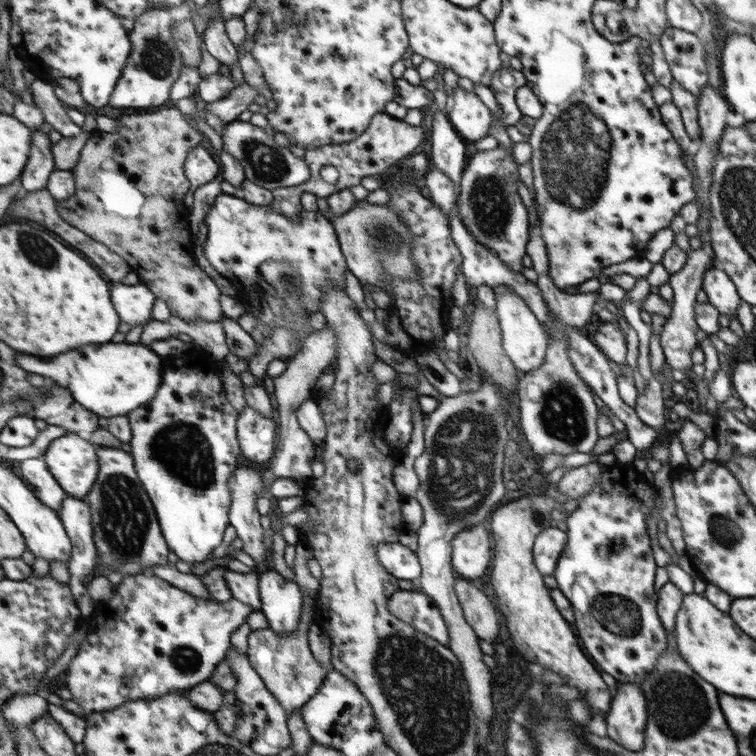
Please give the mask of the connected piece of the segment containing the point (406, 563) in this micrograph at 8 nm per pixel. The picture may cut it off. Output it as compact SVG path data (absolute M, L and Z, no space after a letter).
M398 542L378 544L375 560L385 572L399 580L415 582L420 577L420 565L416 553Z

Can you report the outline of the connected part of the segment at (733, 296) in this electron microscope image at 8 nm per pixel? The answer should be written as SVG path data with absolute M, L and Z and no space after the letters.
M717 265L704 272L701 289L707 295L707 303L712 304L718 314L724 314L729 319L736 317L739 295L729 277Z

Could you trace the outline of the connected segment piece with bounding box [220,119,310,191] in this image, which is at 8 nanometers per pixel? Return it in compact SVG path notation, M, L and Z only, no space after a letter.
M234 119L221 130L220 138L223 142L222 148L239 162L244 178L261 188L268 191L285 190L303 184L309 178L309 169L301 158L301 153L291 147L277 145L270 130L262 130Z

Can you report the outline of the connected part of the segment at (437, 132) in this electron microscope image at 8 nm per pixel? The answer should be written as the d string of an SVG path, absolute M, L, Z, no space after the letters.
M433 112L431 116L431 144L429 156L433 167L439 169L451 179L456 190L456 198L460 191L460 176L465 160L465 140L455 134L448 119L441 112Z

